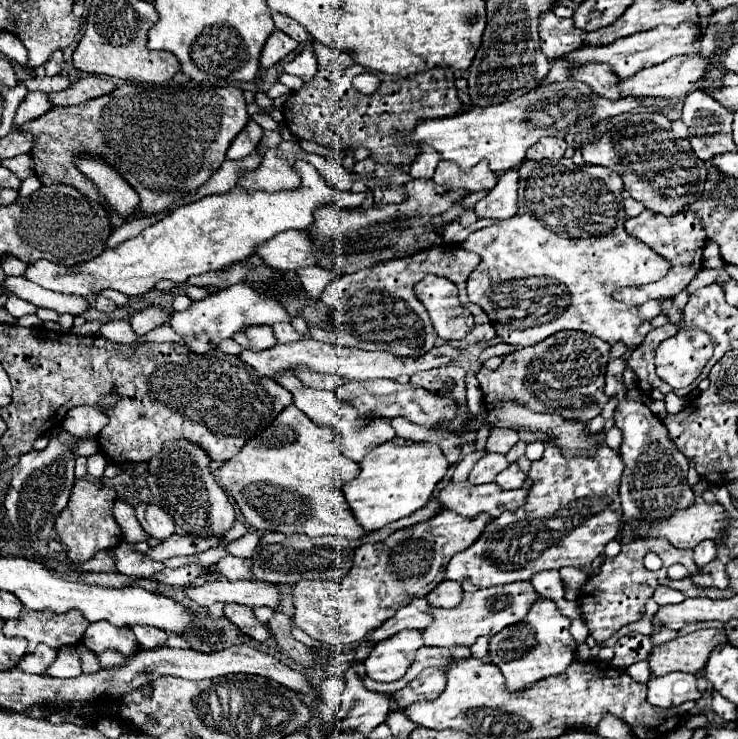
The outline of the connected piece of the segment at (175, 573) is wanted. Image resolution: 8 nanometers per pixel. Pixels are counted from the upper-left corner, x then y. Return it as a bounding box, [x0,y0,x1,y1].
[153,564,203,586]

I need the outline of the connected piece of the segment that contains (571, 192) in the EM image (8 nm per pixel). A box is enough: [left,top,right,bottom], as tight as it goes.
[461,160,669,348]

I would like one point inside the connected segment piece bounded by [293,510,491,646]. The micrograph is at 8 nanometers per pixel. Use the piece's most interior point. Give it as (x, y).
(409, 563)

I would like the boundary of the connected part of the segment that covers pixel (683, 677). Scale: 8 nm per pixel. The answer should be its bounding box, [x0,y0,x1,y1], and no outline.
[647,672,701,710]

